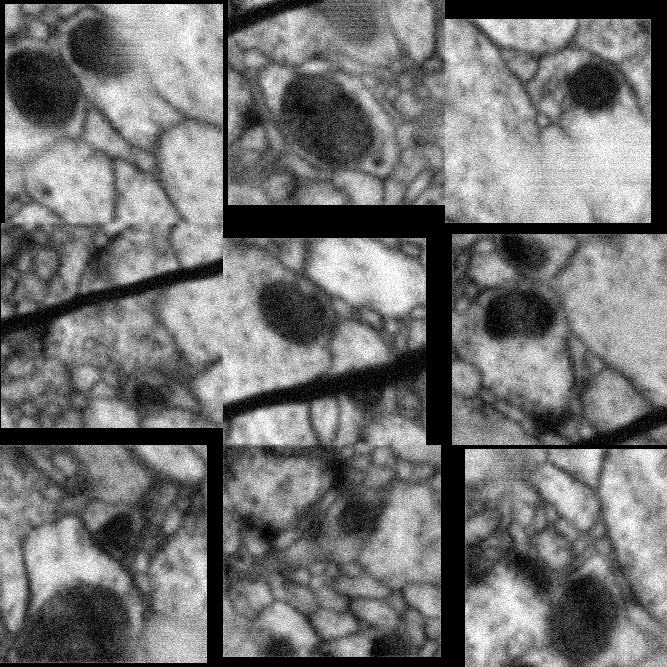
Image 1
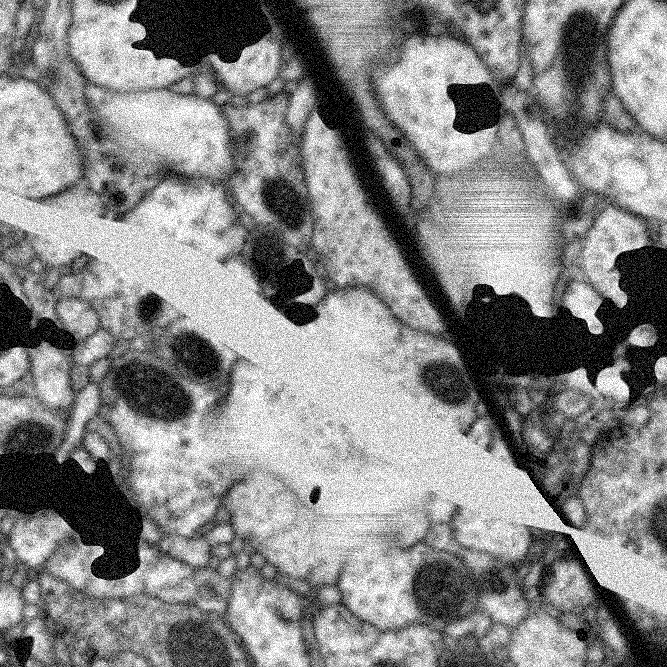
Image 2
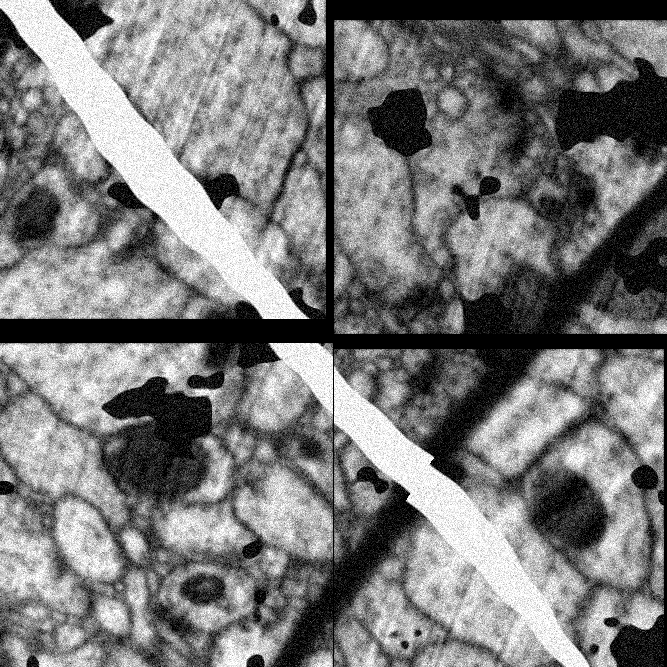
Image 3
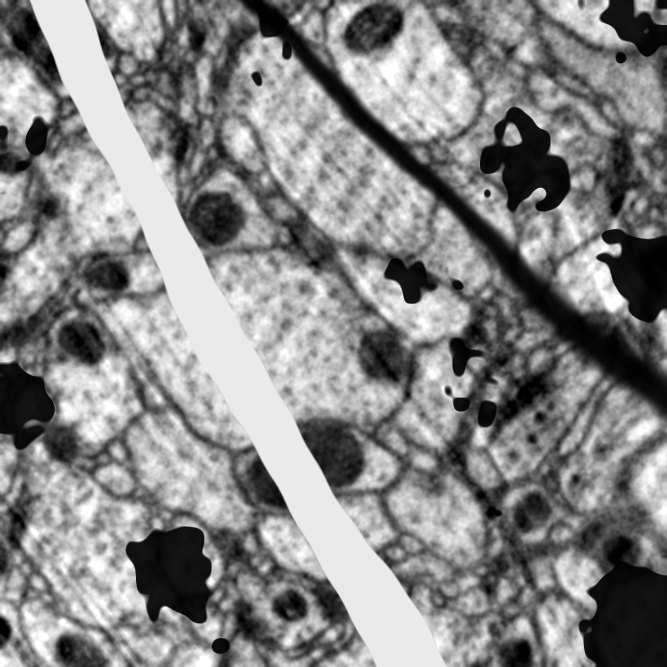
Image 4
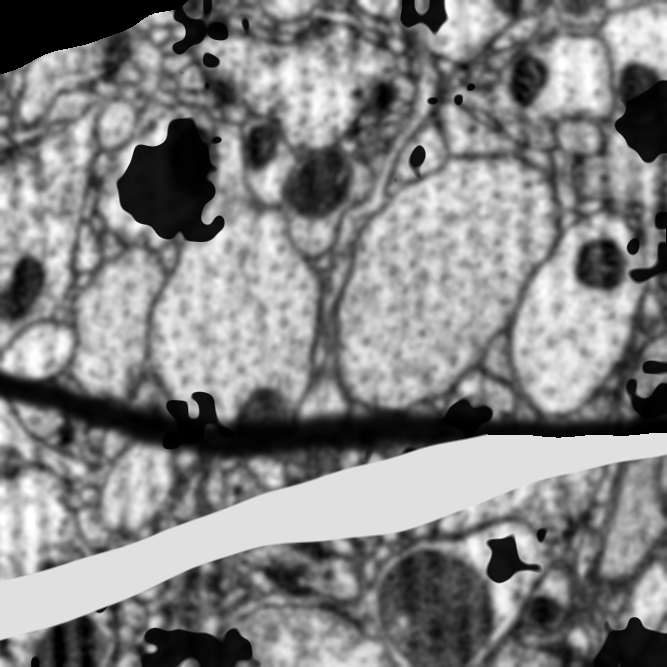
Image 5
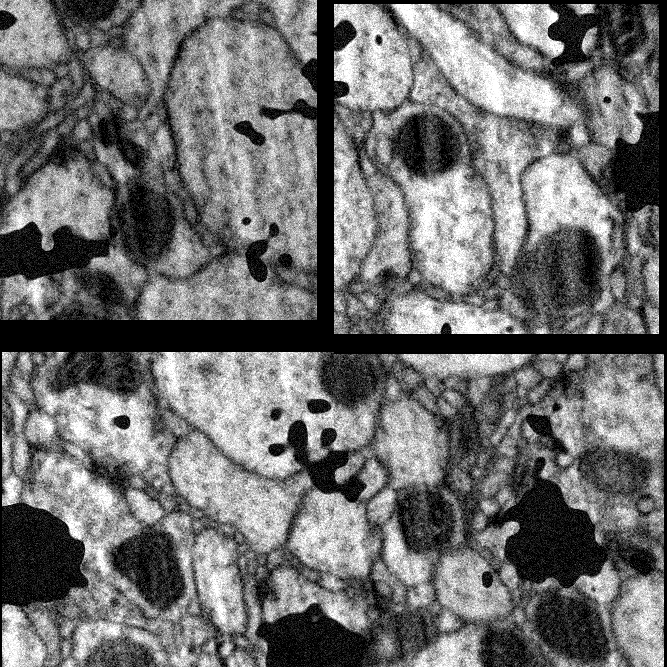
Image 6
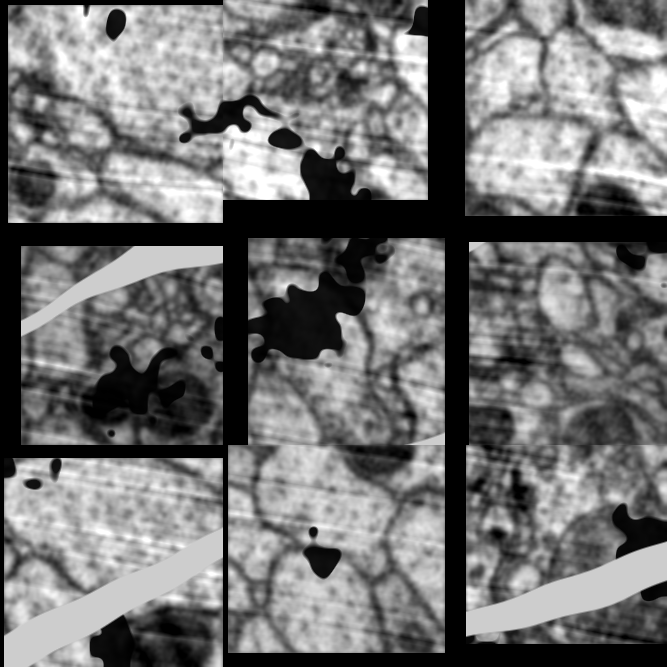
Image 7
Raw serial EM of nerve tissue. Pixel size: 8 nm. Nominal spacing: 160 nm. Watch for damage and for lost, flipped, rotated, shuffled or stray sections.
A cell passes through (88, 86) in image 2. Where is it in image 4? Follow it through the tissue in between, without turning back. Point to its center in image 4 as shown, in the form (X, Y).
(19, 105)

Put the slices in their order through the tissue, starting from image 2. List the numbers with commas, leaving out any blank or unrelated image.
2, 6, 1, 5, 4, 3, 7

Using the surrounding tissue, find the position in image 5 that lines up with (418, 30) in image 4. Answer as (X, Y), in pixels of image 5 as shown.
(624, 306)

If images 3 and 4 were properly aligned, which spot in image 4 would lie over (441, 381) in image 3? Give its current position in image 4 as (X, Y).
(556, 373)

